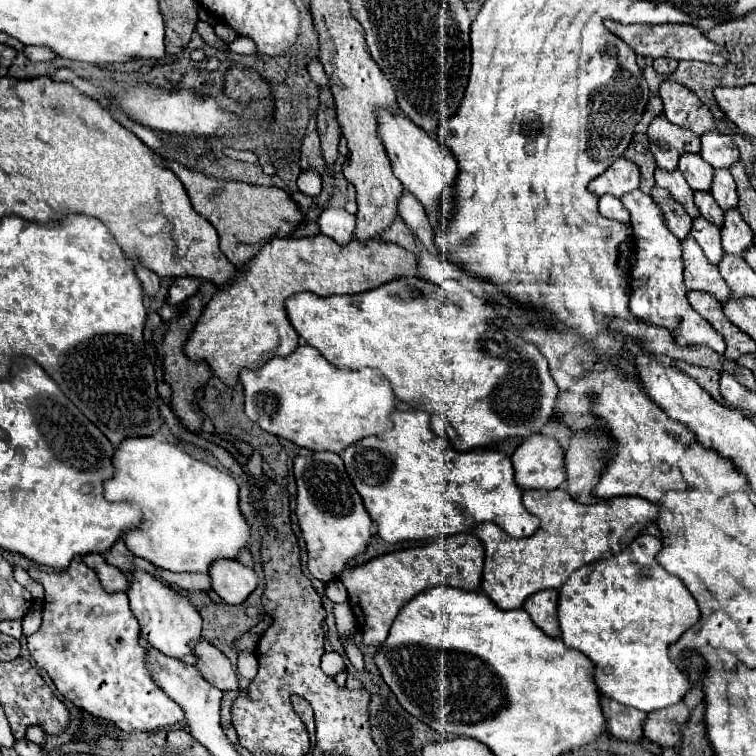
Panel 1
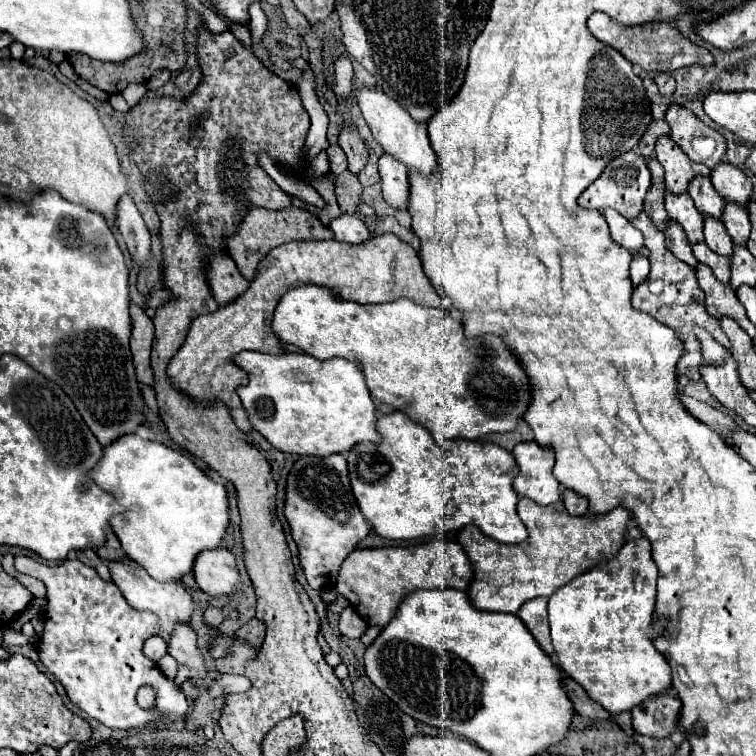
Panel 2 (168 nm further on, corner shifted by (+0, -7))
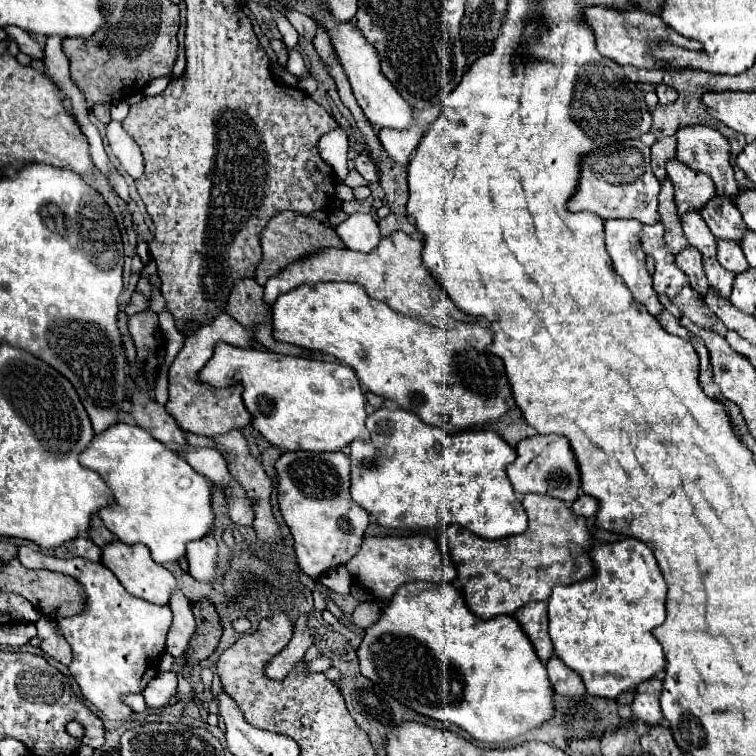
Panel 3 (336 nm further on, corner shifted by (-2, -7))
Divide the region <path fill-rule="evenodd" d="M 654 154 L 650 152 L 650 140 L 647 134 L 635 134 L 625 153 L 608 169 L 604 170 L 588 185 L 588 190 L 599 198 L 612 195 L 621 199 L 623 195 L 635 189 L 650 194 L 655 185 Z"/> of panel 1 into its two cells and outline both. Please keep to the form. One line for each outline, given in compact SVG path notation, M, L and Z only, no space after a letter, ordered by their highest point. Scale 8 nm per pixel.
M635 134L623 157L639 166L641 173L639 188L642 192L650 194L650 191L657 185L655 181L657 164L654 154L650 152L650 140L647 134Z
M622 156L613 161L604 173L592 180L588 185L588 190L599 198L602 195L612 195L621 199L629 191L639 189L640 177L639 166Z

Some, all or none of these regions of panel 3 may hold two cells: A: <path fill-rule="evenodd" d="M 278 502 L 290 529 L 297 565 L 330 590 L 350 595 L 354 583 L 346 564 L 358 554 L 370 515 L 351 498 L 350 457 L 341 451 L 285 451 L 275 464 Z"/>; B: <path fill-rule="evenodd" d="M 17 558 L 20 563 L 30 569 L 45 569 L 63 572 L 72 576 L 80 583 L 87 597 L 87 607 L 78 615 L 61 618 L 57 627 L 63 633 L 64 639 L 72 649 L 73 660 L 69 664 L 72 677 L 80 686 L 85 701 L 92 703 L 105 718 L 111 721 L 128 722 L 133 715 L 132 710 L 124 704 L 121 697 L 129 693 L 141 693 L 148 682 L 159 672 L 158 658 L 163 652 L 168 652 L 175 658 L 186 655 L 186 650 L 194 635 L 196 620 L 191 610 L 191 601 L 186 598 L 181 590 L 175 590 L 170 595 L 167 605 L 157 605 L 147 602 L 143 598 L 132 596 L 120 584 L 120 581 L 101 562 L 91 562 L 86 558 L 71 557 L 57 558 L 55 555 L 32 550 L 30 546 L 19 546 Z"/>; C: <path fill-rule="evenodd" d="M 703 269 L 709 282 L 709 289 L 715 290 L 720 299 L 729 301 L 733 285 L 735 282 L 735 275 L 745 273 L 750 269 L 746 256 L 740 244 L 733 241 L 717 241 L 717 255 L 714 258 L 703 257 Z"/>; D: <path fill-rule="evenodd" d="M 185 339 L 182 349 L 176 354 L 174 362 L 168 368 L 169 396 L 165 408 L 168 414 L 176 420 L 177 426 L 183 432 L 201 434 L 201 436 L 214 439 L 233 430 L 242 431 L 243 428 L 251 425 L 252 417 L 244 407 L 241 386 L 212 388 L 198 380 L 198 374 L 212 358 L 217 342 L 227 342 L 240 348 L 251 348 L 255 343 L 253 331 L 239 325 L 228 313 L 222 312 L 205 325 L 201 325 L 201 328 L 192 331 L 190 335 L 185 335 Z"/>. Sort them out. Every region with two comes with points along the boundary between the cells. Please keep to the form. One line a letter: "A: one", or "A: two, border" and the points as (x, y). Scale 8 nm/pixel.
A: two, border (345, 565), (341, 563), (334, 567), (329, 567), (317, 579)
B: two, border (166, 605), (169, 607), (172, 619), (165, 633), (165, 650)
C: two, border (715, 256), (717, 261), (734, 275)
D: one

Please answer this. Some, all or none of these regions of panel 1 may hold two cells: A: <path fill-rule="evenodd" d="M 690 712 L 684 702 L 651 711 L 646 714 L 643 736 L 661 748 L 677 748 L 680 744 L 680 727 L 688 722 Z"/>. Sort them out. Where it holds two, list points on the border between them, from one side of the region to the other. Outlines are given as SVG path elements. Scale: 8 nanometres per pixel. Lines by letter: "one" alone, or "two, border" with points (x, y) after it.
A: one

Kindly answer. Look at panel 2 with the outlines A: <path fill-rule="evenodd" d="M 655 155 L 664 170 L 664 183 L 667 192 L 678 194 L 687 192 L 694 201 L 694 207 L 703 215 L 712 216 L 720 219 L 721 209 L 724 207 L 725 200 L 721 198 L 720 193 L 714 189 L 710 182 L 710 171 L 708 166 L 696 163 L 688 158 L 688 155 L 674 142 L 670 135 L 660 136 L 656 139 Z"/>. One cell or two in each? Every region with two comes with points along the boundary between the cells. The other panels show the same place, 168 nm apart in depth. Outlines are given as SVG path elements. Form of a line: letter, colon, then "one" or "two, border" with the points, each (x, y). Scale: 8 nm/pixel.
A: two, border (708, 177), (701, 174), (695, 175), (687, 183), (687, 191)

